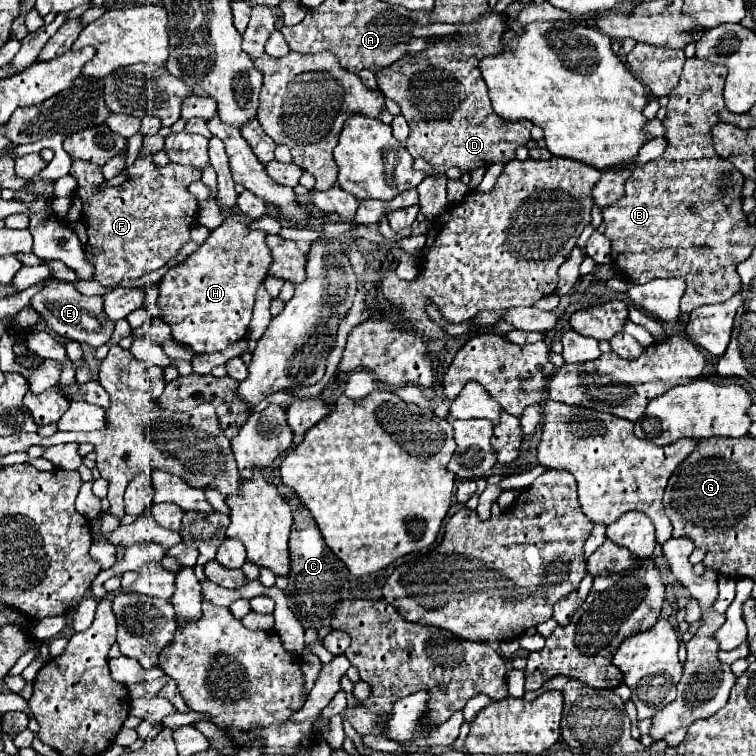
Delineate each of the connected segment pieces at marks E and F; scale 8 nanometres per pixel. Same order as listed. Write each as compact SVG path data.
M56 277L44 279L44 289L32 297L30 305L34 309L38 309L38 313L44 317L46 325L50 329L54 329L54 333L58 333L62 337L76 339L80 343L88 343L94 349L106 345L114 331L114 323L104 315L102 297L98 297L98 295L86 297L72 283L56 279Z
M74 161L70 175L78 181L78 189L70 213L62 223L80 237L88 251L100 249L100 253L90 253L88 261L96 267L94 277L102 285L112 287L120 281L142 279L146 273L164 267L190 239L198 201L188 193L188 185L200 179L198 169L168 163L142 177L128 179L118 187L104 189L100 189L100 185L106 179L94 163Z

